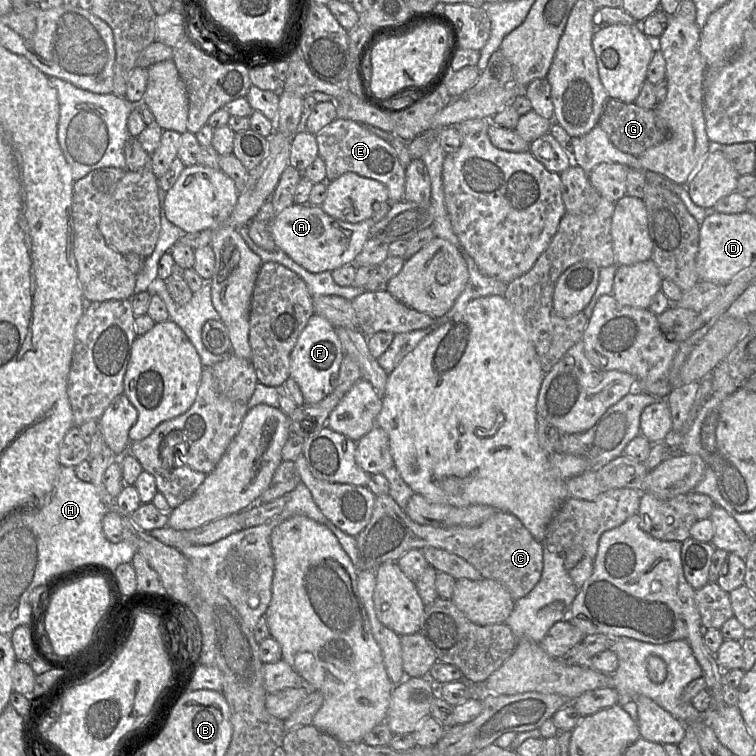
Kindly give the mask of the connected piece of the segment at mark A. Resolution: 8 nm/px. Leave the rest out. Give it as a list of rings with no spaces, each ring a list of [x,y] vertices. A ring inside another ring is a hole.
[[[294,203],[274,217],[270,222],[270,231],[278,249],[304,269],[319,273],[353,264],[375,223],[372,218],[358,223],[344,222],[329,216],[319,205]]]

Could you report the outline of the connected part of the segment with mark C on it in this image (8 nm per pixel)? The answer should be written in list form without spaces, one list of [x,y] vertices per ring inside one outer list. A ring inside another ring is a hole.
[[[389,495],[376,496],[371,519],[356,536],[358,570],[375,571],[381,564],[397,561],[411,549],[434,547],[456,554],[474,566],[483,578],[502,584],[516,601],[538,583],[543,570],[543,543],[536,540],[515,515],[498,511],[476,526],[435,527],[412,521]]]

